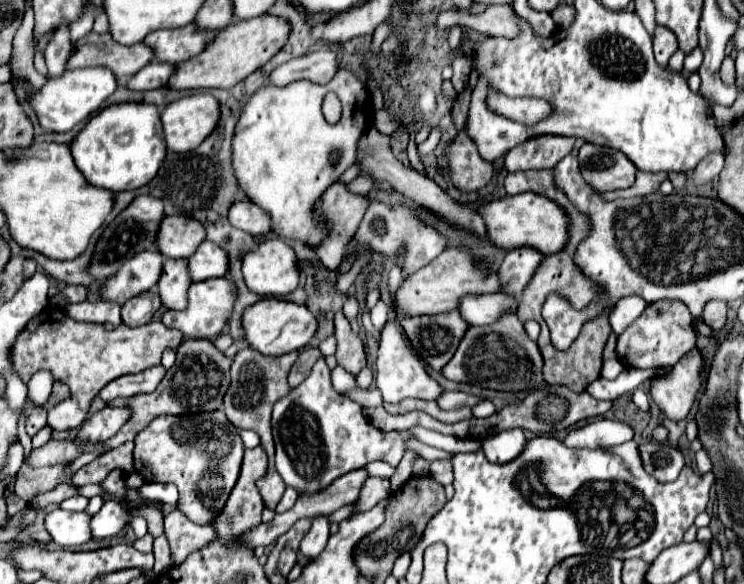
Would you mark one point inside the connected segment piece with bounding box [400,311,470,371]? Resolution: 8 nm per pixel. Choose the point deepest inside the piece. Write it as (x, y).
(435, 337)

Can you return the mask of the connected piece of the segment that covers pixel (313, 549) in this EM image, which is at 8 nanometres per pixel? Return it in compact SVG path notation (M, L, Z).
M314 517L310 531L304 535L304 539L300 543L302 555L308 557L308 559L316 557L324 549L324 543L328 541L328 537L330 537L330 523L328 523L328 519L326 517Z

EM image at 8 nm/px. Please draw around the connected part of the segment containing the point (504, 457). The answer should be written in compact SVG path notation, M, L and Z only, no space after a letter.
M506 429L500 435L488 435L482 441L482 451L486 457L494 463L510 461L510 457L516 457L516 451L522 449L526 437L520 429Z

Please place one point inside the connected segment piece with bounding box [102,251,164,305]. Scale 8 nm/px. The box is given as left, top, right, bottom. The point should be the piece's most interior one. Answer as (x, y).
(144, 271)

